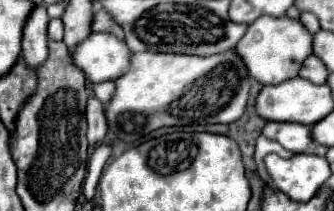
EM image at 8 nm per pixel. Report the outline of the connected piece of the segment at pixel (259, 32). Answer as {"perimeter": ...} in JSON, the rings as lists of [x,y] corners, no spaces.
{"perimeter":[[[258,17],[252,25],[248,25],[248,31],[244,33],[240,45],[236,45],[236,53],[244,61],[252,79],[262,85],[272,85],[298,75],[300,65],[312,53],[312,35],[296,19]]]}

